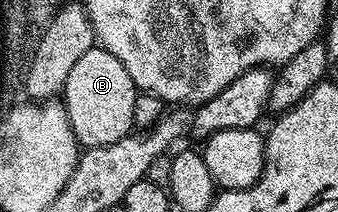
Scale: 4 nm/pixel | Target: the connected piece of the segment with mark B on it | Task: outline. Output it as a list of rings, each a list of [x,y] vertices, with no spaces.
[[[94,48],[70,68],[62,91],[62,101],[68,110],[70,128],[81,147],[105,146],[122,140],[133,129],[134,104],[138,91],[130,80],[130,72],[110,51]]]

